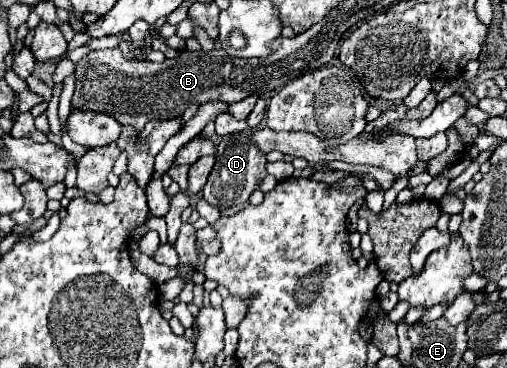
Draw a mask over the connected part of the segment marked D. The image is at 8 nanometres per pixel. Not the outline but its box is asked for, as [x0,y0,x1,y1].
[201,130,267,208]

